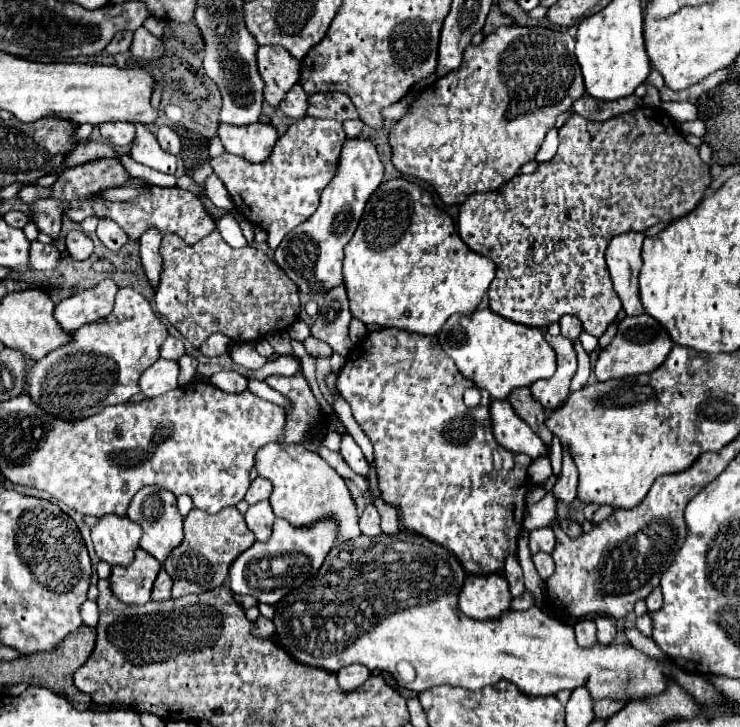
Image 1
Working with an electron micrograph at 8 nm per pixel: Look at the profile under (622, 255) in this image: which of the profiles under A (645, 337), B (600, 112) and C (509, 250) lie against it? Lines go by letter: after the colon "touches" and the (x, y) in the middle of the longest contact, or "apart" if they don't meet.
A: touches (636, 315)
B: apart
C: touches (607, 266)

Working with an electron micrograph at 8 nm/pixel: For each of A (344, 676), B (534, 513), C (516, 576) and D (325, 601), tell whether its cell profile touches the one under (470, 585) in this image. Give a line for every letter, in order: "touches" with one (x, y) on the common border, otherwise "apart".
A: apart
B: apart
C: touches (508, 585)
D: touches (469, 616)

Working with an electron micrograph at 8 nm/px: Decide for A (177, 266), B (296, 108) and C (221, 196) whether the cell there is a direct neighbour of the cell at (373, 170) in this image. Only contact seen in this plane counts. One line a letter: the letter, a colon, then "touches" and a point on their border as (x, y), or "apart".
A: touches (286, 274)
B: apart
C: apart

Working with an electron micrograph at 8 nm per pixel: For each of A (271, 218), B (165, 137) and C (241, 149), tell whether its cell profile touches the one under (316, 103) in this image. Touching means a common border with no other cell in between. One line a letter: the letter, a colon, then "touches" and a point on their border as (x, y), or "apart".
A: touches (324, 118)
B: apart
C: apart

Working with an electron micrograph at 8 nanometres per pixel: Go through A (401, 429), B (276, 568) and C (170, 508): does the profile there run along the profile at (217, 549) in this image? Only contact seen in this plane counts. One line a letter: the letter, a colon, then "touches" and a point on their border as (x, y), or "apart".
A: apart
B: touches (235, 558)
C: touches (180, 541)

